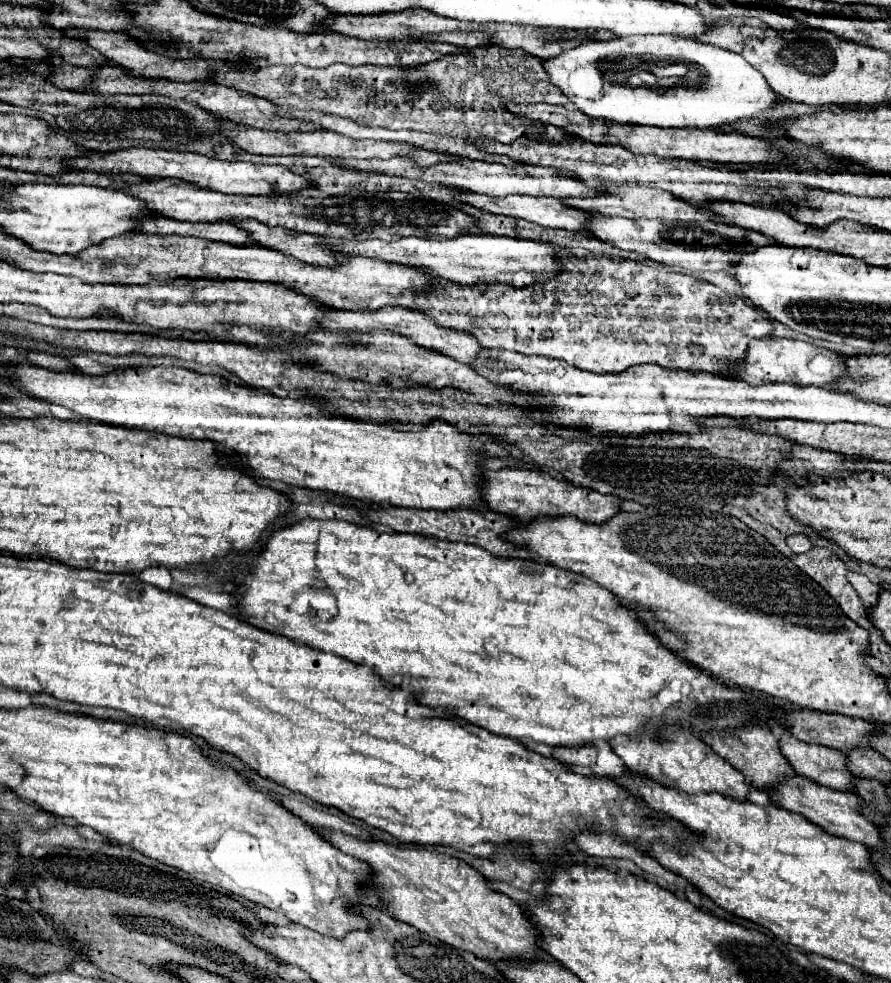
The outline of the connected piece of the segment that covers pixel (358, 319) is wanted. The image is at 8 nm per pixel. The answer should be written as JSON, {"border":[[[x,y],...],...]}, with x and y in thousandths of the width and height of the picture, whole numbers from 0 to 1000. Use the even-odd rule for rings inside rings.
{"border":[[[430,311],[423,317],[392,317],[392,315],[371,315],[365,317],[363,321],[358,321],[356,326],[358,334],[363,336],[405,336],[405,338],[414,338],[414,336],[437,336],[437,338],[446,338],[450,342],[461,344],[464,348],[468,348],[468,352],[479,354],[479,356],[488,356],[488,358],[497,358],[515,368],[522,370],[531,370],[533,360],[538,358],[540,350],[522,340],[522,338],[511,338],[504,334],[495,334],[490,330],[486,330],[486,326],[479,326],[475,319],[452,313],[452,311]]]}

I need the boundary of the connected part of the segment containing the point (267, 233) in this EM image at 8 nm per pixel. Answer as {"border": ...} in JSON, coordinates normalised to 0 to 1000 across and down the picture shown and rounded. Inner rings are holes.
{"border":[[[257,224],[266,232],[275,232],[275,236],[295,252],[313,254],[320,260],[329,260],[345,269],[378,269],[387,260],[376,258],[369,252],[358,252],[358,240],[351,238],[336,238],[331,234],[322,234],[315,230],[300,230],[288,224]]]}

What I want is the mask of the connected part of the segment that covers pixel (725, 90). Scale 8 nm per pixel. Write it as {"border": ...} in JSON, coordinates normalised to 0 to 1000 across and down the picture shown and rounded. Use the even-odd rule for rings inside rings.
{"border":[[[704,37],[704,39],[688,39],[684,43],[661,41],[661,43],[654,43],[654,45],[645,47],[645,49],[641,49],[641,51],[636,51],[636,53],[630,53],[627,57],[618,57],[618,59],[609,61],[609,69],[616,75],[618,85],[623,85],[639,100],[639,106],[643,106],[650,114],[654,114],[654,116],[659,116],[663,120],[677,120],[677,122],[688,122],[688,124],[697,124],[697,126],[726,126],[726,128],[744,128],[744,130],[751,130],[751,128],[760,128],[760,130],[805,130],[805,128],[811,128],[811,126],[827,124],[832,120],[852,118],[861,110],[868,110],[868,108],[872,108],[877,104],[874,96],[870,96],[861,87],[856,75],[852,71],[843,69],[843,65],[838,65],[838,61],[834,61],[829,55],[811,51],[811,49],[805,49],[805,47],[798,47],[798,45],[789,45],[789,43],[782,43],[782,41],[776,41],[776,39]]]}

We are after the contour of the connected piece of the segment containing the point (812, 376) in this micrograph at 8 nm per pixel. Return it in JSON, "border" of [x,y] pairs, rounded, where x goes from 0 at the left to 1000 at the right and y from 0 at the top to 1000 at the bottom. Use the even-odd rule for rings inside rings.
{"border":[[[859,344],[843,346],[838,354],[838,364],[834,368],[834,378],[829,380],[843,393],[854,393],[863,389],[886,389],[897,393],[930,393],[935,387],[944,385],[948,378],[948,362],[933,356],[917,354],[908,348],[883,346],[883,344]]]}

